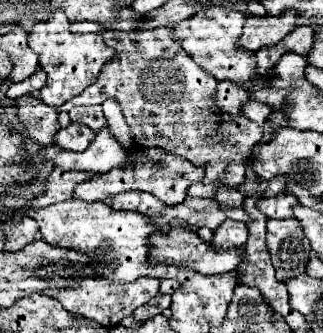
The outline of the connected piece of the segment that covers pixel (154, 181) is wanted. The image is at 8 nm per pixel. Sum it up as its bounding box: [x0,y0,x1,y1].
[72,150,204,206]

